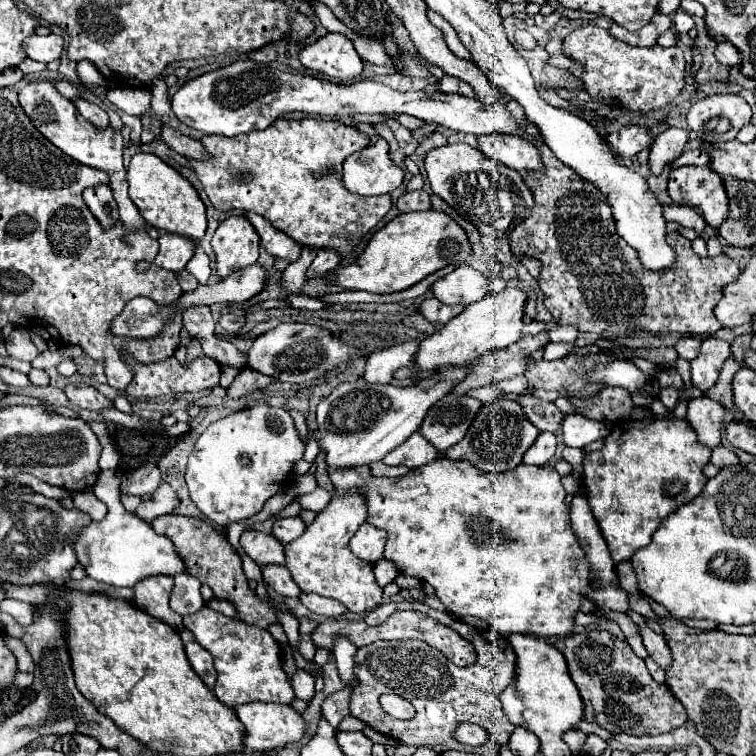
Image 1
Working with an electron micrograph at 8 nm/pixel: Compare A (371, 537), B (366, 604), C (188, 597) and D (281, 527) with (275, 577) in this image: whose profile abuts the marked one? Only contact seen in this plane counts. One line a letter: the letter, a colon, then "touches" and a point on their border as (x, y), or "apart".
A: apart
B: touches (292, 578)
C: apart
D: apart

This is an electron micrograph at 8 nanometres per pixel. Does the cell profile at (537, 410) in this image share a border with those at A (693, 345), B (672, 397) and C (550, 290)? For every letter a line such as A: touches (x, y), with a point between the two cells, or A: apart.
A: apart
B: apart
C: apart

